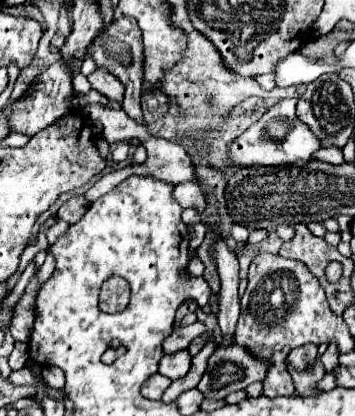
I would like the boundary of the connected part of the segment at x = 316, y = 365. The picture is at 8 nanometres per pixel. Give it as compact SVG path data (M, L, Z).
M287 360L287 369L293 378L295 390L299 396L313 396L313 394L321 394L321 390L317 388L317 382L323 378L325 374L325 368L319 360L315 360L313 364L307 366L305 370L297 371L291 366Z

